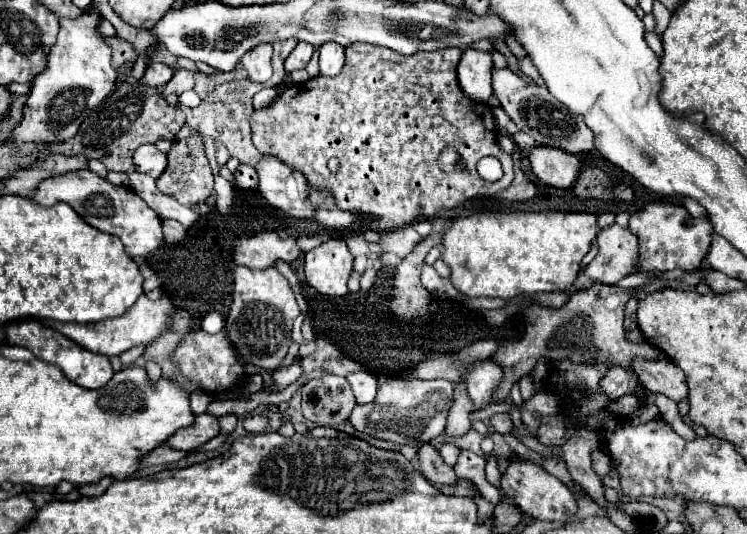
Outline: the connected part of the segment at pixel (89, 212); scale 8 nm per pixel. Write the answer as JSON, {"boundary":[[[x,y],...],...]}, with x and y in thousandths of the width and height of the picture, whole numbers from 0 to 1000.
{"boundary":[[[104,318],[62,333],[51,345],[43,375],[54,386],[72,386],[75,378],[94,382],[115,419],[126,423],[134,434],[158,442],[174,479],[198,479],[220,453],[217,416],[212,401],[193,375],[187,375],[179,356],[174,356],[171,348],[153,348],[150,341],[134,333],[120,318]]]}

